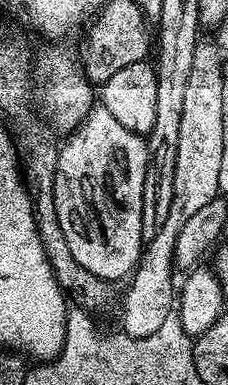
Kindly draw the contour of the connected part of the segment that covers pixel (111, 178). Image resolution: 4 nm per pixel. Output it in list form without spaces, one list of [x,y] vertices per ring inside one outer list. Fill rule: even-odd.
[[[101,107],[91,110],[90,115],[78,125],[74,131],[60,144],[59,158],[57,159],[57,171],[55,172],[55,206],[57,207],[57,219],[61,223],[61,231],[65,235],[65,240],[69,242],[69,251],[73,251],[73,259],[85,271],[93,271],[103,281],[118,283],[119,280],[130,278],[134,273],[139,257],[143,254],[145,242],[143,239],[143,228],[141,227],[141,195],[145,195],[145,167],[147,166],[147,143],[140,134],[126,130]]]

